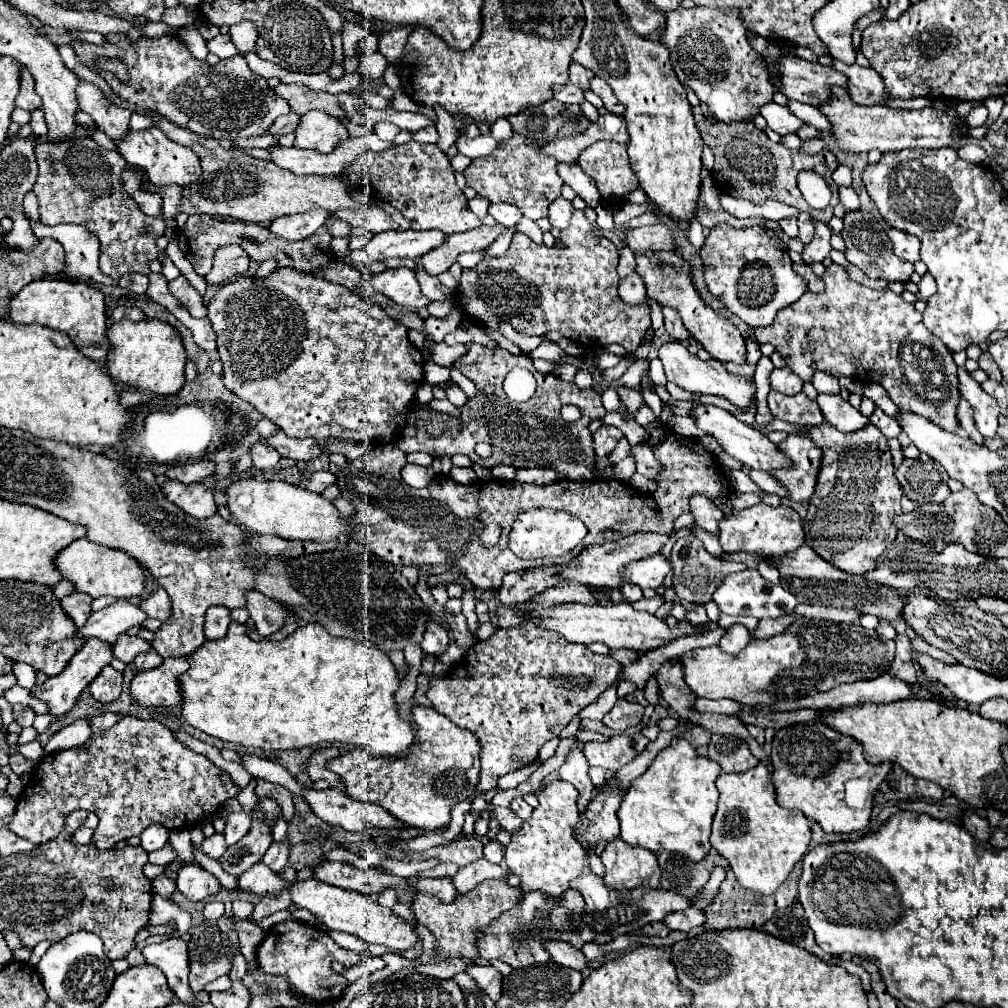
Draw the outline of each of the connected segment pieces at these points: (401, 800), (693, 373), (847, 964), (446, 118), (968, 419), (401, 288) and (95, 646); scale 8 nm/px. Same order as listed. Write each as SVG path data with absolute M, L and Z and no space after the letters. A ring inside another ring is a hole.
M416 705L412 709L416 723L416 743L406 757L382 759L364 749L352 749L328 763L330 771L338 773L346 793L358 801L368 801L390 811L398 821L428 831L446 829L450 811L456 803L468 801L476 793L480 781L480 753L478 737L464 727L452 723L434 707Z
M670 341L670 343L664 343L658 351L658 357L660 361L664 363L664 371L666 371L666 377L668 381L676 383L678 387L686 389L686 391L698 391L702 395L722 395L726 397L730 403L738 405L738 407L748 407L750 403L750 397L754 397L754 383L744 379L744 377L738 377L738 375L730 375L726 373L726 369L722 367L720 361L716 359L708 359L708 361L702 361L700 357L692 355L688 351L686 345L678 343L678 341Z
M842 961L840 963L844 969L848 969L850 973L854 973L854 975L858 975L860 979L862 979L862 985L864 985L864 989L866 991L870 991L870 975L860 967L860 965L856 965L856 963L852 963L852 961Z
M440 105L434 106L433 109L438 118L436 129L440 136L437 146L447 155L446 152L455 144L459 137L459 130L457 129L452 116L445 109Z
M964 399L960 401L960 407L958 407L958 419L960 419L960 427L968 433L968 437L976 445L984 445L984 437L976 431L976 423L974 423L974 417L972 417L972 407L968 403L964 403Z
M406 267L386 269L378 275L372 275L370 283L378 293L386 295L388 299L398 303L406 311L418 313L422 307L426 307L430 303L420 291L420 283L416 279L416 273Z
M88 639L88 641L84 643L84 647L82 647L82 649L72 657L72 661L66 665L66 669L64 669L58 677L50 677L44 685L34 685L34 687L32 687L32 695L36 695L38 699L42 699L42 701L48 703L50 715L60 717L60 715L68 713L68 711L74 707L74 703L78 701L80 693L92 683L92 679L94 679L106 665L110 665L110 661L112 661L112 647L110 647L110 643L102 643L102 641L98 641L98 639Z

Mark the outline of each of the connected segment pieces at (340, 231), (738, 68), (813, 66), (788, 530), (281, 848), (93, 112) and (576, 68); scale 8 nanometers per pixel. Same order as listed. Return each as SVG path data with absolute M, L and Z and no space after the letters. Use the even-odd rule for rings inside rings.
M330 217L328 221L326 221L326 225L330 227L330 231L332 231L332 235L334 237L350 237L350 225L346 223L346 221L338 221L336 217Z
M678 7L666 13L662 43L670 49L676 77L708 105L712 119L720 123L752 121L766 103L772 103L774 87L770 83L766 63L750 43L748 29L738 7Z
M782 55L778 69L782 73L780 91L794 101L808 105L824 105L832 99L830 89L834 85L846 87L848 79L834 67L824 67L820 63L808 63L796 55Z
M754 505L740 513L728 515L722 521L722 531L718 535L720 535L722 549L726 549L728 553L730 553L730 541L732 541L732 553L744 551L744 553L762 555L764 559L768 559L770 567L774 567L772 565L774 559L780 559L782 555L796 551L798 547L804 545L804 529L802 529L800 515L792 507L786 507L786 505L780 505L780 507Z
M284 837L284 841L280 841L280 843L272 843L270 845L270 849L266 851L266 855L264 855L264 863L272 869L272 871L276 871L276 873L280 873L282 869L284 869L284 865L286 865L286 861L288 861L288 855L290 855L290 841L288 841L288 837Z
M80 81L76 87L76 99L78 99L78 107L86 111L94 119L94 123L104 133L108 133L114 141L118 137L124 137L124 133L130 129L128 119L132 111L118 107L116 103L106 99L98 85L90 81Z
M572 63L572 65L570 65L570 81L572 81L574 85L584 87L584 91L586 91L586 89L588 89L590 79L594 79L594 73L592 73L590 69L580 67L578 63Z

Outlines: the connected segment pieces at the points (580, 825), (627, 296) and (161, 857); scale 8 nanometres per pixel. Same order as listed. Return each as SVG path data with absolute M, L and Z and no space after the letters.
M608 783L598 791L598 795L590 801L588 809L580 815L580 821L574 825L574 835L586 853L600 855L608 841L618 837L618 807L622 801L622 791Z
M634 273L620 279L618 293L624 299L624 303L630 303L630 305L646 303L646 287L644 287L642 279L638 279L638 275L634 275Z
M166 845L162 851L148 853L148 861L154 863L154 865L166 865L166 863L170 863L174 859L176 859L176 853L170 849L170 845Z

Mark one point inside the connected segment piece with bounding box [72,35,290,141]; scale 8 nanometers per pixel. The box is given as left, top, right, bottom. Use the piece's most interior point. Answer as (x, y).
(227, 101)

